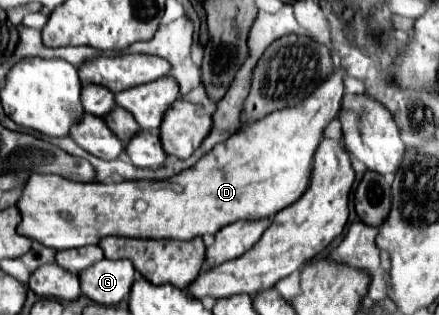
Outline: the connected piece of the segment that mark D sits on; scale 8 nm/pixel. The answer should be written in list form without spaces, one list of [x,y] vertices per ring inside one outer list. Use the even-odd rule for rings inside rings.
[[[343,69],[333,71],[301,105],[273,111],[247,125],[225,143],[215,145],[193,167],[163,181],[79,183],[59,175],[29,177],[17,201],[23,217],[17,233],[61,251],[97,245],[107,235],[187,241],[197,235],[217,233],[239,219],[273,217],[307,189],[313,153],[323,139],[325,127],[341,109],[343,73]],[[139,199],[147,203],[147,209],[135,209]]]

